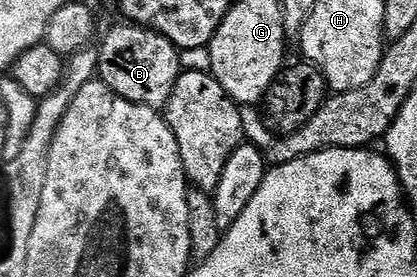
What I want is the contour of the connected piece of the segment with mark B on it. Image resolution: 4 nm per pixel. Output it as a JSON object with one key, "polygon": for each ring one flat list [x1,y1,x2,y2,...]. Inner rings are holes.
{"polygon":[[122,24,115,26,98,43,99,72,98,81,104,82,117,96,129,100,133,104,141,104,145,108,162,111,167,105,169,96,173,96,173,88,181,73,178,46,155,30,147,30,144,26]]}

